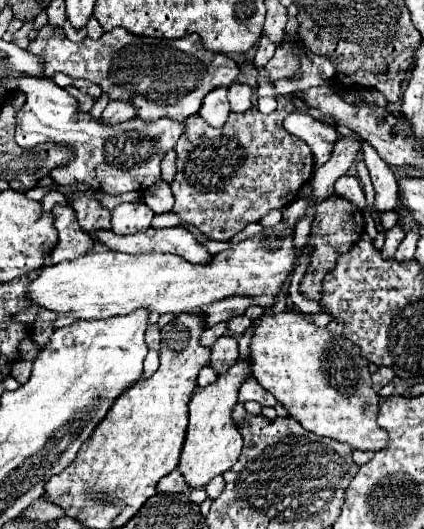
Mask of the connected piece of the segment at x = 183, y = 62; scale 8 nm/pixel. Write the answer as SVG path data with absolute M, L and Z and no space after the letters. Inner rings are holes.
M45 25L37 39L29 43L29 51L41 55L45 61L45 77L61 71L69 77L81 77L101 85L111 99L133 103L137 117L155 121L159 117L185 121L201 107L203 97L215 87L229 87L239 77L237 63L223 55L203 49L201 39L185 35L181 39L147 39L131 35L123 29L103 33L99 41L85 39L83 43L71 43L63 31Z

